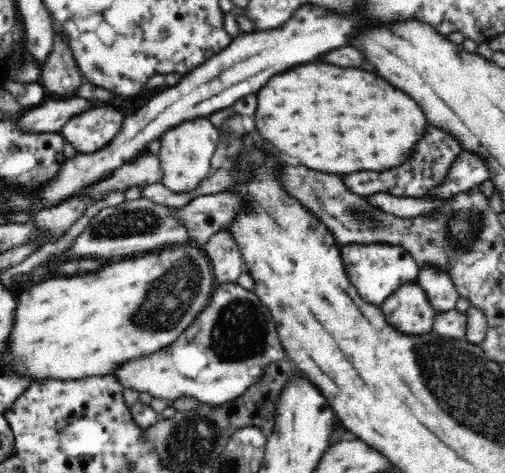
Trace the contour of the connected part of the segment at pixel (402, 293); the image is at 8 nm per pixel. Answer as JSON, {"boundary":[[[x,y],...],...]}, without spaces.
{"boundary":[[[417,281],[402,283],[379,307],[390,325],[408,335],[432,331],[438,313]]]}

